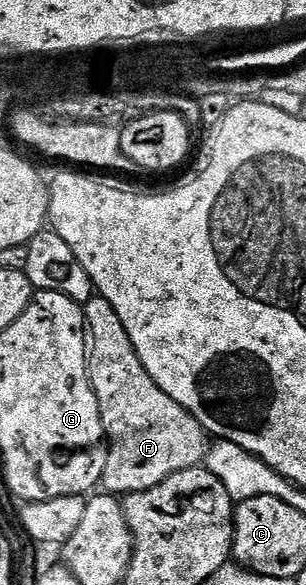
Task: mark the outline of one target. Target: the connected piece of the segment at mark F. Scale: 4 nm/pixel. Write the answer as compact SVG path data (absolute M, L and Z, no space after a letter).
M104 296L92 297L88 304L82 305L82 310L89 329L87 369L97 394L109 449L100 485L106 493L118 496L147 492L173 473L202 465L208 454L209 436L193 414L173 402L153 382L125 330L121 313L113 310Z

